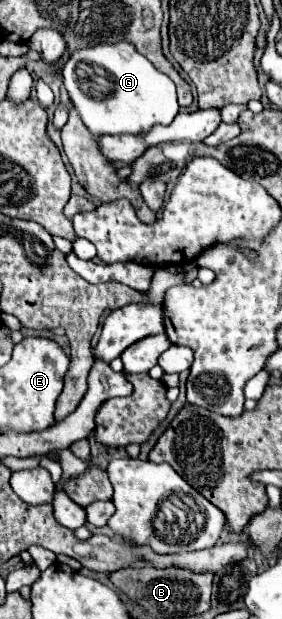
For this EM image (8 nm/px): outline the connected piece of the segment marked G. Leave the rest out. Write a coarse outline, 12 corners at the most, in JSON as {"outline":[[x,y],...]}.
{"outline":[[128,41],[74,51],[64,87],[94,135],[178,115],[176,85]]}

